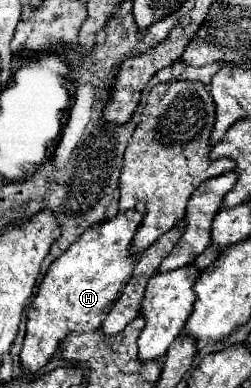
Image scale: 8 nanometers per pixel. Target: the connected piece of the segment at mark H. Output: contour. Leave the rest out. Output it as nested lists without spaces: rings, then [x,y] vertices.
[[[138,201],[134,209],[122,211],[112,219],[88,227],[80,239],[50,265],[38,287],[38,295],[28,309],[26,337],[20,353],[20,361],[26,371],[38,371],[44,367],[68,333],[94,331],[102,325],[110,307],[132,277],[138,257],[130,251],[130,247],[134,233],[144,219],[144,211],[144,201]]]

